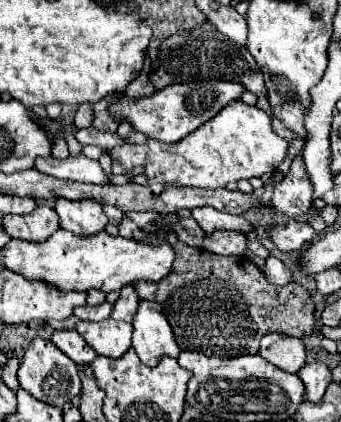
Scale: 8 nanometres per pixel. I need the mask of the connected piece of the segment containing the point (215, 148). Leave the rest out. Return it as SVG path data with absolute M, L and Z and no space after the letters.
M236 100L228 104L218 116L208 120L198 132L192 132L190 136L182 138L178 144L162 144L160 140L146 140L144 144L122 144L114 150L110 150L112 156L112 174L132 174L134 168L142 166L142 174L148 180L148 186L194 186L194 188L226 188L228 182L238 182L242 178L252 178L252 176L262 176L264 172L274 172L278 164L286 156L288 142L280 138L272 126L270 126L270 116L262 112L256 106L248 106L242 100Z

